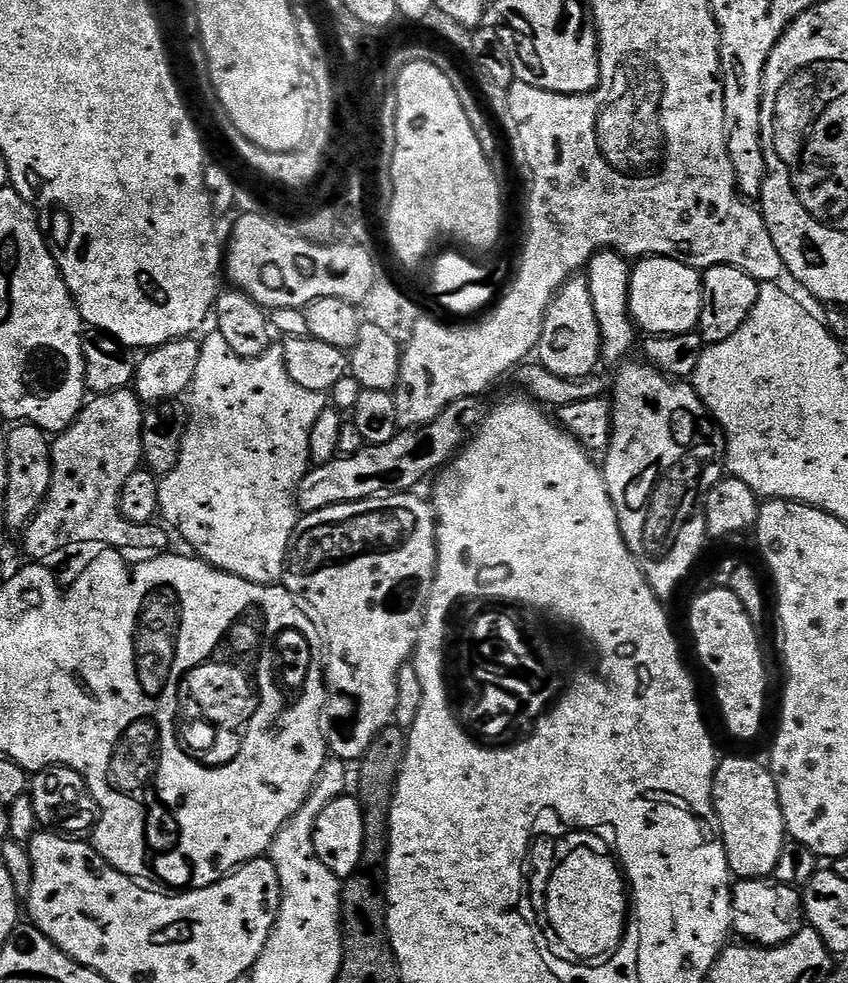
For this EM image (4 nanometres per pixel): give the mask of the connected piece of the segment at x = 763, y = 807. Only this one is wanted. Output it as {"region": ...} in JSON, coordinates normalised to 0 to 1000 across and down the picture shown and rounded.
{"region":[[[877,769],[850,772],[844,778],[844,790],[840,792],[840,819],[844,821],[849,847],[854,850],[858,886],[873,895],[900,895],[909,892],[917,881],[917,871],[922,869],[927,858],[925,829],[909,784],[902,778],[900,781],[894,774],[881,773]]]}

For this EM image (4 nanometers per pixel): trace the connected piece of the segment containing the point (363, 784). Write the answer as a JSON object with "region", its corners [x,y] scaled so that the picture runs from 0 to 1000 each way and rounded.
{"region":[[[459,739],[452,741],[436,755],[436,763],[425,770],[425,806],[422,813],[427,824],[427,836],[429,837],[429,873],[428,878],[452,880],[455,875],[455,847],[458,833],[462,823],[462,813],[467,807],[467,797],[472,790],[472,784],[476,778],[476,772],[481,766],[481,745],[475,741]]]}

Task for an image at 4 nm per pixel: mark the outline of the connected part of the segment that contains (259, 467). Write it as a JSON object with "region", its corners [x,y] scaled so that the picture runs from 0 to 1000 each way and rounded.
{"region":[[[254,336],[246,338],[245,343],[239,343],[236,346],[233,376],[229,376],[224,396],[224,404],[226,403],[224,415],[229,420],[229,426],[223,430],[213,451],[213,462],[208,476],[188,485],[188,524],[191,529],[193,525],[195,530],[192,529],[192,532],[195,534],[208,533],[213,547],[228,557],[223,558],[235,569],[250,575],[251,578],[261,578],[263,582],[279,585],[281,588],[292,589],[297,593],[321,596],[335,589],[335,574],[340,570],[342,547],[347,543],[351,528],[351,497],[356,486],[363,481],[366,475],[366,437],[370,437],[370,429],[375,429],[375,421],[382,415],[388,414],[389,407],[383,400],[360,397],[357,393],[351,393],[351,389],[347,389],[347,385],[342,385],[342,380],[337,380],[335,359],[329,353],[317,354],[314,360],[309,360],[304,364],[285,364],[281,360],[276,360],[276,356],[271,356],[271,351],[267,348],[267,344],[262,344],[259,338]]]}

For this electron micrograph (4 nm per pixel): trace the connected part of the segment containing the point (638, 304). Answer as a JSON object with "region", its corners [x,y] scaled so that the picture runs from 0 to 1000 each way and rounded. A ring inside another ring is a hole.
{"region":[[[761,260],[749,266],[741,282],[741,317],[745,329],[765,343],[798,342],[824,335],[830,286],[811,269],[784,260]]]}

